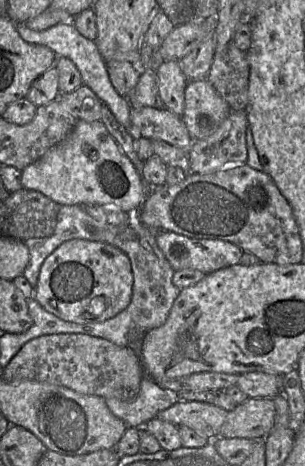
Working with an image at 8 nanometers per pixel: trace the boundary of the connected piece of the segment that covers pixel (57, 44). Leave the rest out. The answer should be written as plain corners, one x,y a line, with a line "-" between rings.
71,22
58,23
43,31
29,29
22,23
17,24
17,31
24,41
46,46
54,51
57,56
70,59
78,68
83,85
88,86
98,96
126,129
130,129
131,104
127,97
121,96
112,85
106,62
101,56
95,41
81,35

